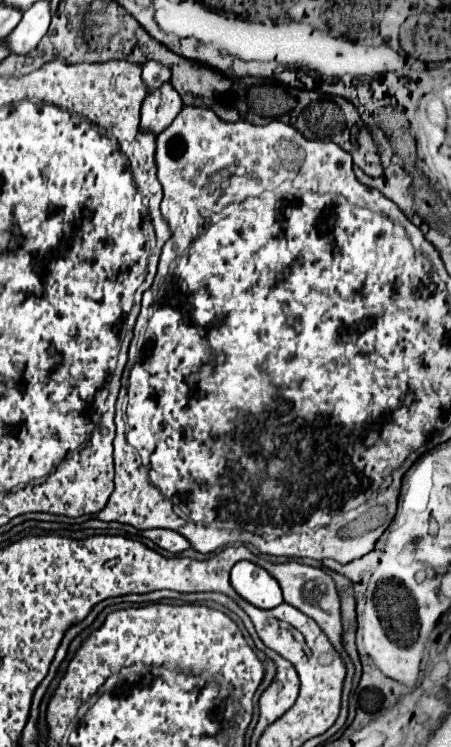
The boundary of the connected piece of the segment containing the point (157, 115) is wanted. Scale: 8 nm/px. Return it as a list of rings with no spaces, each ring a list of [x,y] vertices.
[[[164,84],[162,88],[150,92],[148,100],[144,100],[142,104],[142,130],[152,134],[162,132],[178,116],[180,106],[182,100],[178,92],[172,88],[172,84]]]

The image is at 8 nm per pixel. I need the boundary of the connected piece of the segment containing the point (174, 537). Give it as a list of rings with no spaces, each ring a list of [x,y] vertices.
[[[146,530],[146,532],[140,532],[140,536],[156,542],[160,548],[172,552],[172,554],[178,554],[178,552],[184,552],[186,548],[190,548],[188,542],[184,542],[184,538],[178,534],[178,532],[168,532],[168,530]]]

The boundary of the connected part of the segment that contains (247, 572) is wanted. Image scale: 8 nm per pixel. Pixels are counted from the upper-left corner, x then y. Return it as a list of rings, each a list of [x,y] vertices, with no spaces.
[[[242,560],[232,568],[232,586],[256,608],[276,608],[284,602],[276,578],[248,560]]]

